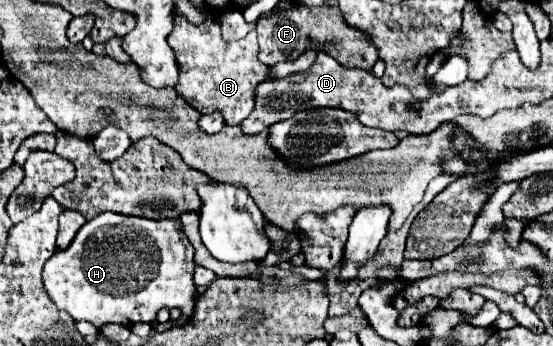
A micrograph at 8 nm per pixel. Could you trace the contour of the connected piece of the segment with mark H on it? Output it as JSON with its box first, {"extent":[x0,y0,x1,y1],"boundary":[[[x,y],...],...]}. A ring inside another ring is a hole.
{"extent":[43,212,197,328],"boundary":[[[101,212],[101,216],[93,218],[91,222],[87,222],[77,232],[77,236],[73,238],[73,244],[69,244],[69,248],[65,248],[61,252],[55,252],[55,256],[47,260],[47,264],[43,268],[43,286],[49,294],[49,298],[53,300],[53,304],[59,310],[65,310],[69,316],[73,316],[73,320],[87,320],[97,328],[101,328],[103,324],[109,324],[109,322],[123,324],[123,326],[133,326],[137,322],[155,322],[159,310],[163,310],[163,308],[167,308],[167,310],[179,308],[185,318],[193,316],[193,308],[195,308],[195,300],[197,300],[197,286],[195,286],[195,280],[193,280],[193,268],[195,268],[195,264],[193,264],[193,246],[189,244],[189,240],[185,240],[185,234],[181,232],[179,220],[171,220],[171,218],[147,220],[147,218],[137,218],[137,216],[121,216],[121,214],[115,214],[115,212]]]}

